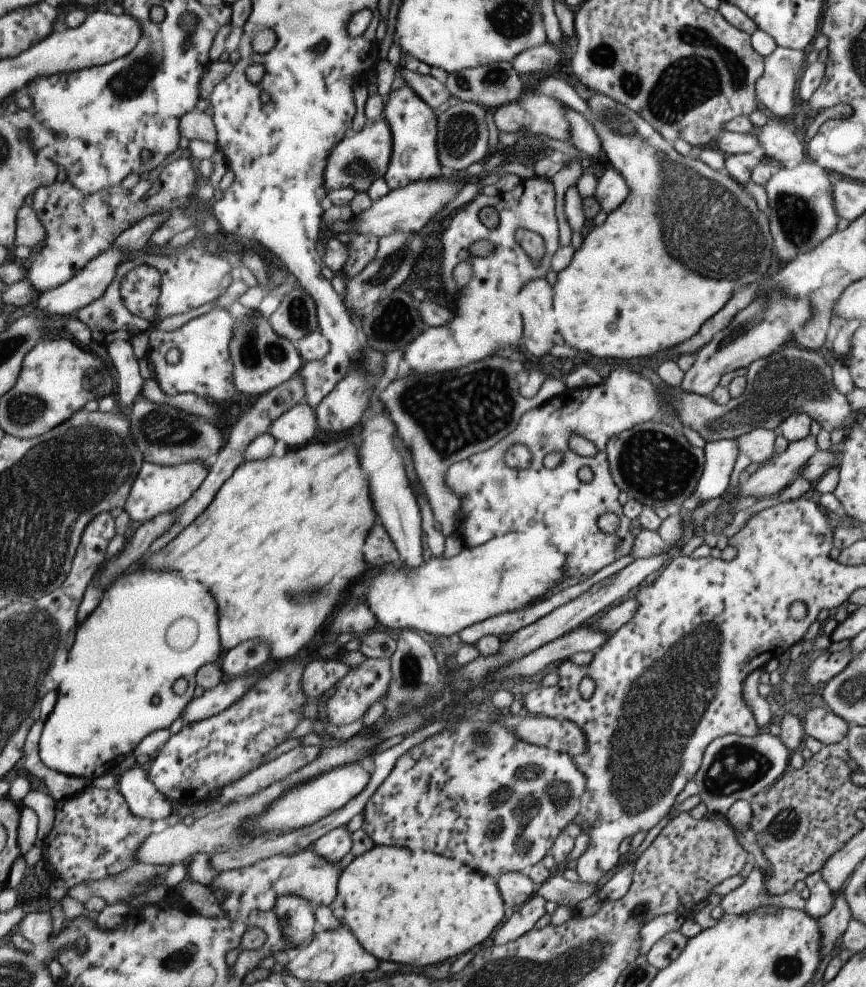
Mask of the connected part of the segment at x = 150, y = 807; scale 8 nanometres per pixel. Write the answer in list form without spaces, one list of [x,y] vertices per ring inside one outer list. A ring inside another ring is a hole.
[[[135,765],[124,770],[119,777],[119,789],[131,812],[139,818],[156,821],[171,816],[169,801],[158,789],[143,766]]]

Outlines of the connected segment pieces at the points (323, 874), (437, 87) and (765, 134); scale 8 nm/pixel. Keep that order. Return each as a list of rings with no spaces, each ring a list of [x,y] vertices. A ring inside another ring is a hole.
[[[311,847],[297,855],[277,855],[259,860],[251,866],[224,871],[215,876],[208,887],[217,902],[222,895],[227,897],[227,902],[224,902],[224,913],[239,910],[245,916],[245,922],[251,922],[249,927],[257,927],[265,932],[265,946],[269,940],[266,931],[270,929],[270,912],[275,911],[275,904],[279,898],[297,896],[301,900],[305,898],[315,907],[333,902],[338,896],[338,883],[342,872],[341,862],[329,862]]]
[[[405,70],[400,72],[400,81],[409,84],[415,90],[415,94],[419,94],[419,98],[425,100],[435,110],[452,97],[446,84],[439,82],[431,74],[419,74],[419,72]]]
[[[772,118],[762,126],[756,136],[761,147],[759,155],[779,162],[779,165],[789,160],[800,164],[808,158],[801,145],[802,140],[797,140],[793,132],[787,130],[787,126],[776,119]]]

